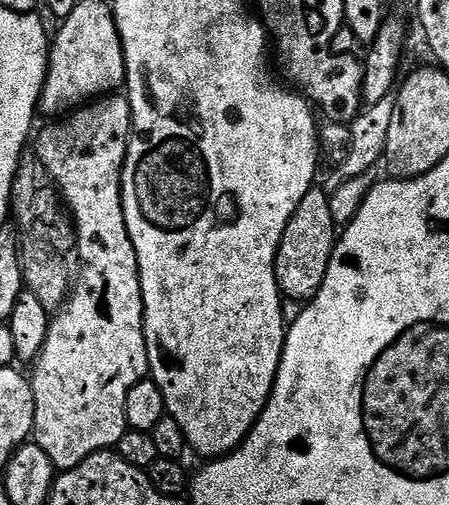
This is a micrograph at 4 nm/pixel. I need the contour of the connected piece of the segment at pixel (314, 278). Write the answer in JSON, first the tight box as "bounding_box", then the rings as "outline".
{"bounding_box":[276,185,337,300],"outline":[[[315,185],[309,189],[284,229],[283,239],[277,248],[276,281],[288,300],[312,300],[326,277],[337,238],[337,226],[335,227],[333,211],[327,196],[328,192],[320,186]]]}

